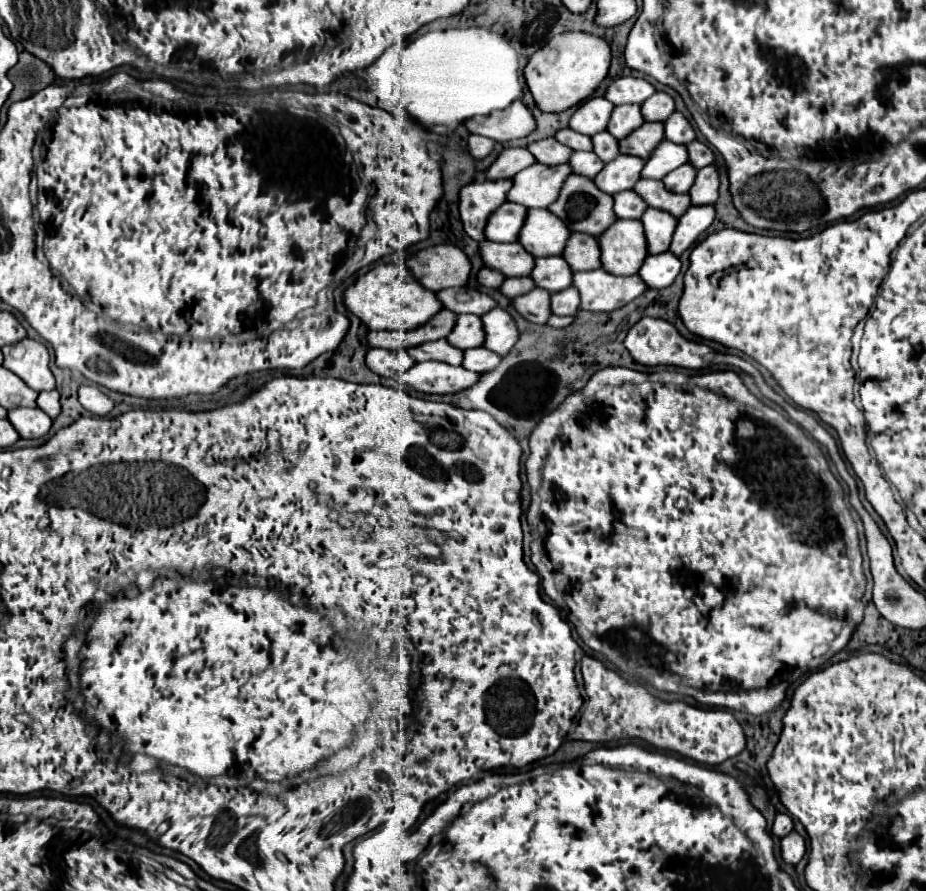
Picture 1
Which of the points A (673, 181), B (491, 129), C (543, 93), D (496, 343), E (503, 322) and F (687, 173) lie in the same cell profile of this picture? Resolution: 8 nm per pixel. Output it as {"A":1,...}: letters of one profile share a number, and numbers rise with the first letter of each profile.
{"A":1,"B":2,"C":3,"D":4,"E":4,"F":1}

